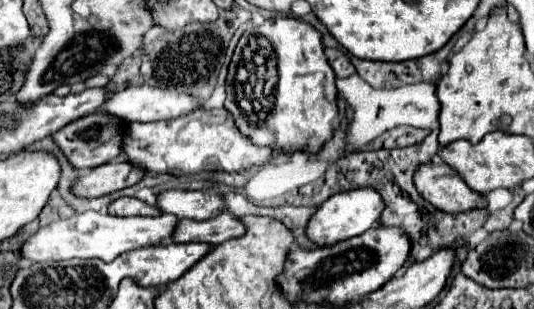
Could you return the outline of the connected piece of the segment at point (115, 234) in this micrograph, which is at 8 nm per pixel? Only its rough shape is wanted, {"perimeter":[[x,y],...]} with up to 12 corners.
{"perimeter":[[83,212],[21,248],[33,262],[101,258],[159,246],[179,218]]}

